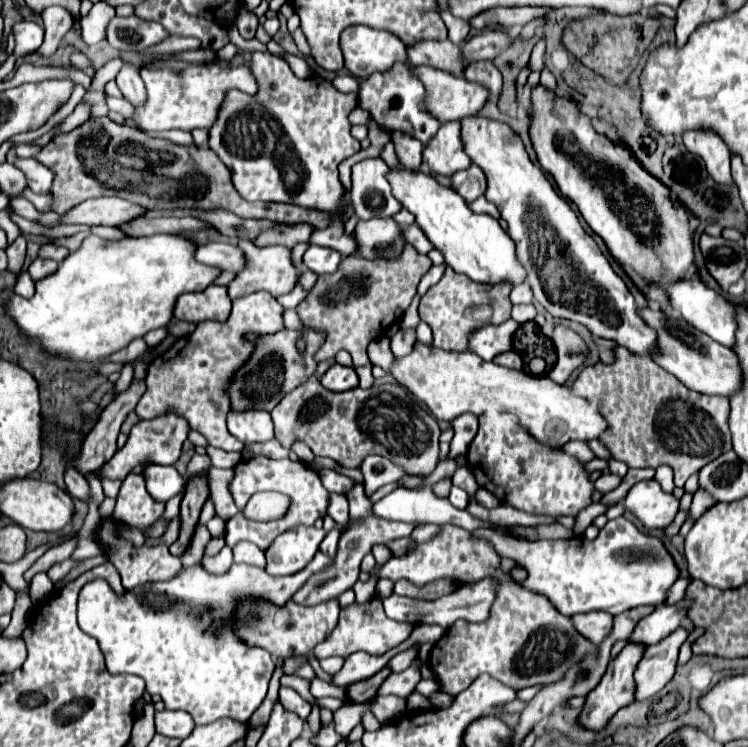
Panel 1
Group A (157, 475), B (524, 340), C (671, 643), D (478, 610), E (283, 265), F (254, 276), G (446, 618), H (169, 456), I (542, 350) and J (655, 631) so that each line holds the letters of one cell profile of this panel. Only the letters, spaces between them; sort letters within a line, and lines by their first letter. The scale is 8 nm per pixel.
A
B I
C
D G
E F
H
J

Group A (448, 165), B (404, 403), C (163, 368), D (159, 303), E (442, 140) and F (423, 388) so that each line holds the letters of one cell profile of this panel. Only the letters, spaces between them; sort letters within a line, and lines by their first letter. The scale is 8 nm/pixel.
A E
B
C
D
F

